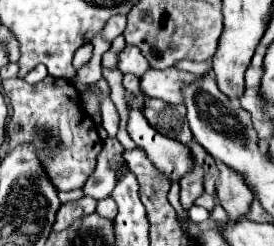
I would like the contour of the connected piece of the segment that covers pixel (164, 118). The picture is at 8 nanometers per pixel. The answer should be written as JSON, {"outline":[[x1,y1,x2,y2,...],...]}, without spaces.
{"outline":[[145,99,143,115,147,117,149,125,155,127,159,133,183,145,191,143,193,135,191,135,191,129,187,127,185,105,167,105,165,101,159,101,159,99]]}

